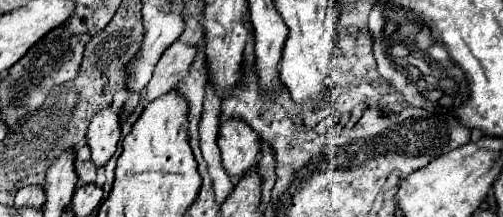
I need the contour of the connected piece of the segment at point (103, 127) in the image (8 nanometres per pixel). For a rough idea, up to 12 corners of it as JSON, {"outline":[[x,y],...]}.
{"outline":[[97,112],[87,130],[91,160],[105,166],[121,138],[119,112]]}

